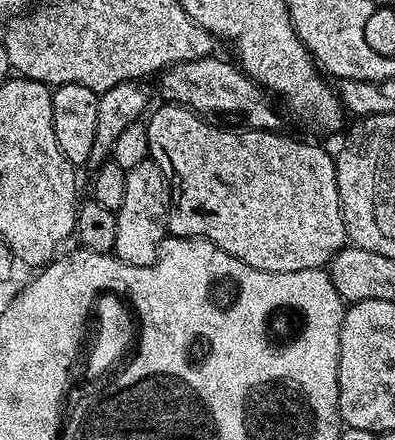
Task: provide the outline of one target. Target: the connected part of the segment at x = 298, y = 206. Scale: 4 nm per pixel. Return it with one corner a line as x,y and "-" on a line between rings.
161,104
161,107
148,115
145,127
147,128
147,144
149,157
159,168
163,168
165,177
169,179
171,191
171,205
169,207
168,233
174,238
205,238
214,242
223,252
243,260
251,268
259,268
267,272
299,272
300,270
319,270
328,267
334,256
346,245
347,235
345,221
341,211
341,201
337,191
337,164
332,153
328,154
321,146
312,146
309,142
300,142
297,138
288,138
282,132
271,130
224,130
221,126
212,126
212,121
206,120
193,110
186,110
176,104

